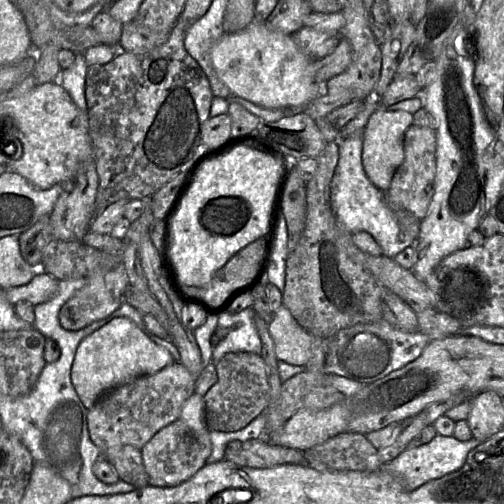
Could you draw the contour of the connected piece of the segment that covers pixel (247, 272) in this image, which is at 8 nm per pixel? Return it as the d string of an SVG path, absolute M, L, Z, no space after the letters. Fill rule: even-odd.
M262 238L251 242L218 269L208 284L203 287L185 287L182 298L203 302L213 310L220 309L234 293L243 289L253 278L263 249Z

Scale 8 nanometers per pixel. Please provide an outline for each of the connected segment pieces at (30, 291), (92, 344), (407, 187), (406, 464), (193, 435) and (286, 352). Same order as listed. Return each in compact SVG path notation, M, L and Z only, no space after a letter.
M39 271L29 283L6 289L4 292L7 300L13 305L24 300L35 306L52 299L58 292L58 285L57 279Z
M116 317L81 341L72 364L71 381L89 410L105 392L137 377L158 372L174 362L170 352L154 343L131 319Z
M412 124L404 135L404 160L396 170L390 187L385 192L386 203L399 206L418 219L425 218L434 194L436 175L436 129Z
M437 434L427 444L406 449L393 461L383 465L383 467L385 471L401 481L407 489L414 490L430 480L440 478L460 469L464 465L469 452L480 443L481 441L475 438L469 441L459 441L454 436Z
M181 420L159 430L141 449L149 485L171 487L192 478L205 464L212 451L210 430L192 432Z
M284 305L274 313L269 323L269 332L278 361L306 366L312 354L314 335L304 329Z

